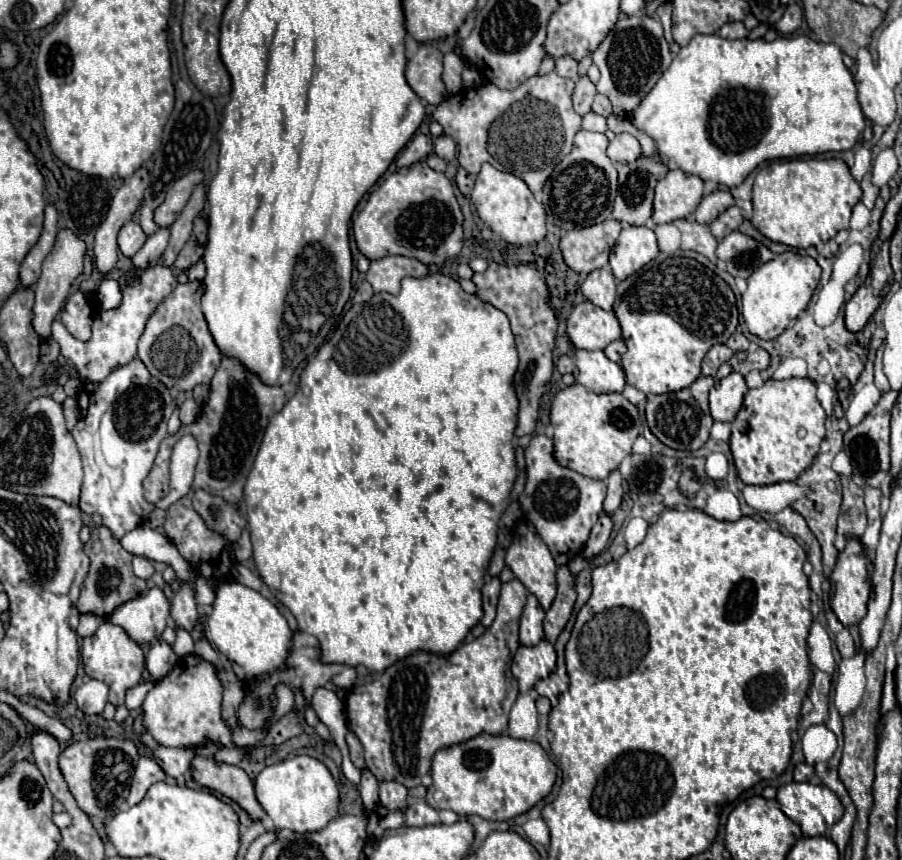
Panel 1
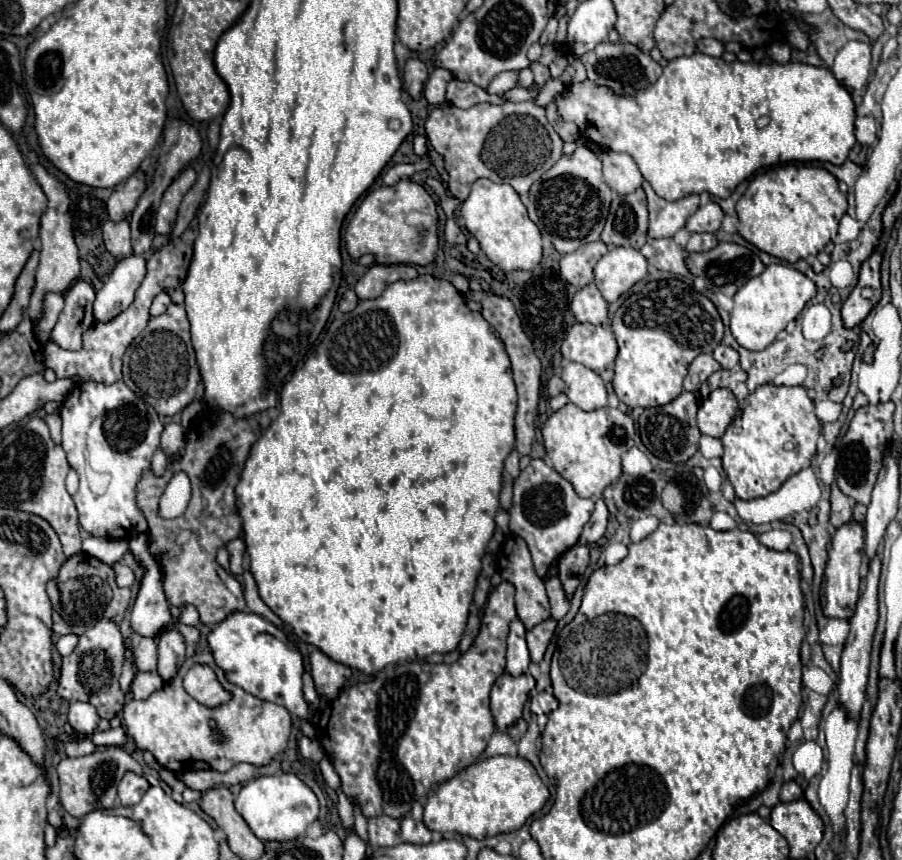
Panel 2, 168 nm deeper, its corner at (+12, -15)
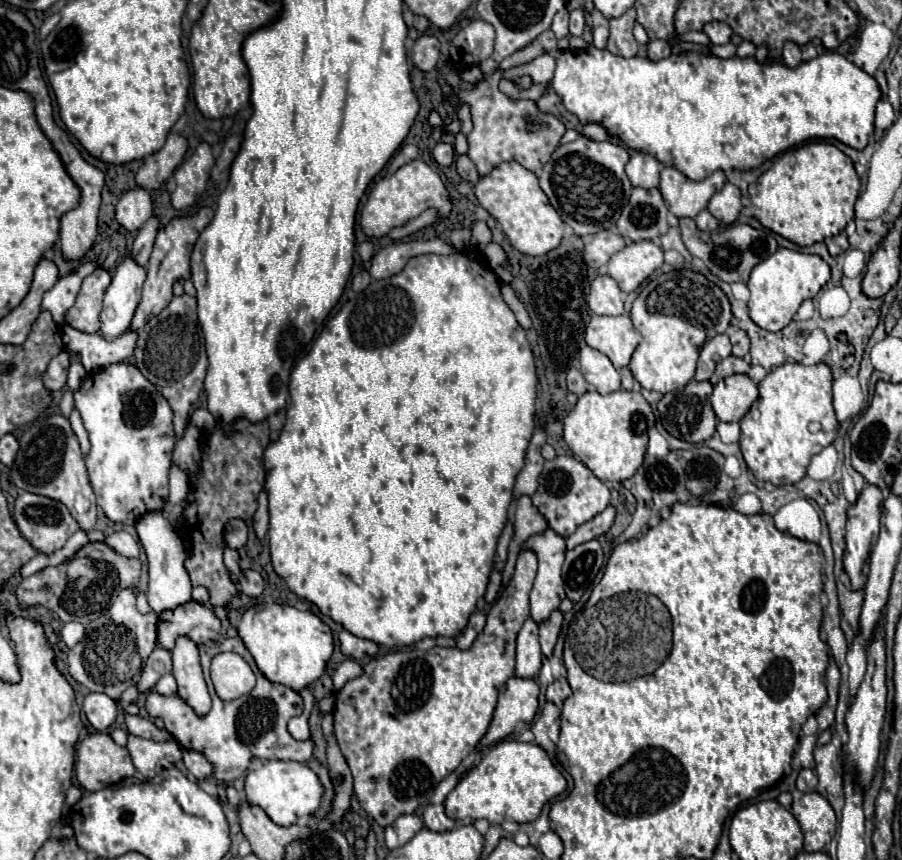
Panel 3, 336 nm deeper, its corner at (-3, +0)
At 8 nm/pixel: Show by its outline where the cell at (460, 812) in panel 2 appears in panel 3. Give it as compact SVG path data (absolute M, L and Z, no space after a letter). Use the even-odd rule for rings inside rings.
M500 741L482 761L472 767L458 785L448 793L444 807L452 819L486 819L492 825L502 821L528 823L534 821L544 803L566 789L564 775L554 767L546 751L536 743Z

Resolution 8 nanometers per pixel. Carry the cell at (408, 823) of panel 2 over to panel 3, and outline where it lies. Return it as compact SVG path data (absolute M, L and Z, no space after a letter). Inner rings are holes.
M428 805L422 813L422 819L430 831L450 831L456 827L456 821L444 813L444 805Z

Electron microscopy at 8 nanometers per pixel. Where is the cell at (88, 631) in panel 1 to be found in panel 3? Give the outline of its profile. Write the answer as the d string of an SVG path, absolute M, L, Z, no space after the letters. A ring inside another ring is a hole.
M64 623L62 627L62 641L68 647L74 647L84 637L84 625L82 623Z

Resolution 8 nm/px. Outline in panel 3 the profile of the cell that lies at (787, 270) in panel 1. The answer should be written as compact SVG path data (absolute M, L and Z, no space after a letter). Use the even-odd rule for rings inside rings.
M778 249L772 257L764 259L752 269L748 289L750 289L750 317L756 325L766 331L784 329L796 315L798 307L806 299L814 299L816 293L830 281L830 267L818 255L808 255L792 249Z

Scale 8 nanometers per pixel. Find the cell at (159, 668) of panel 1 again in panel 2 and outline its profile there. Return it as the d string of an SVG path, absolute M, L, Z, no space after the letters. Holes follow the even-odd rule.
M139 672L133 680L131 692L135 700L147 700L153 692L163 688L163 680L159 678L157 672Z

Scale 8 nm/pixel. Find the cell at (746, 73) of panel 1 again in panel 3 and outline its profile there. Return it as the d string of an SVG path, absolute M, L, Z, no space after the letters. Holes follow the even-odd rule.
M594 45L578 53L562 51L556 57L552 87L562 97L564 107L582 123L602 125L630 149L648 151L662 165L680 169L690 181L702 181L716 169L752 171L766 159L810 139L838 139L848 147L864 149L874 131L874 107L882 95L874 77L836 51L826 51L796 67L758 63L754 57L720 59L696 51L670 55L656 63L638 55L624 59Z

